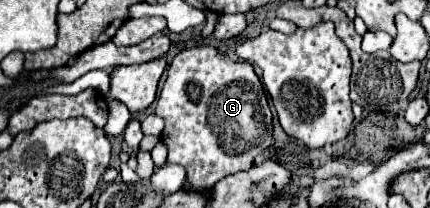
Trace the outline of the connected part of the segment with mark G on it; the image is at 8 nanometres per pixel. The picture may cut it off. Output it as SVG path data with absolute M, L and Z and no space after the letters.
M213 46L181 50L173 58L161 96L157 100L155 114L165 120L161 142L165 140L169 150L167 164L183 166L187 170L187 180L199 192L209 190L229 174L247 170L247 166L251 166L255 158L271 146L271 108L259 76L249 62L233 62L227 56L221 56Z

